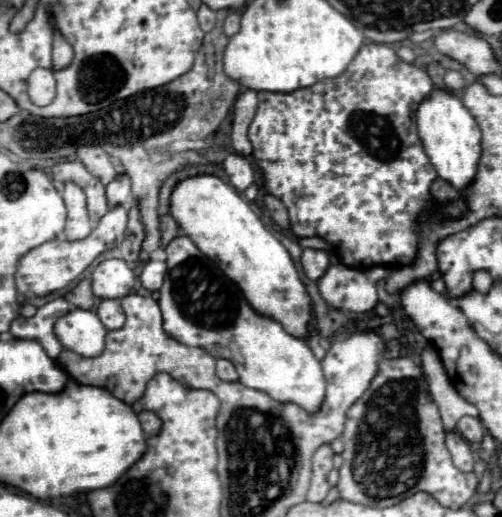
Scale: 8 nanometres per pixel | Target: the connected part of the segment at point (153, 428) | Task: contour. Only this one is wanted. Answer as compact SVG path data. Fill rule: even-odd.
M156 415L140 417L140 423L142 423L142 429L144 429L146 435L158 435L158 433L160 433L162 421L160 421L160 417L156 417Z

